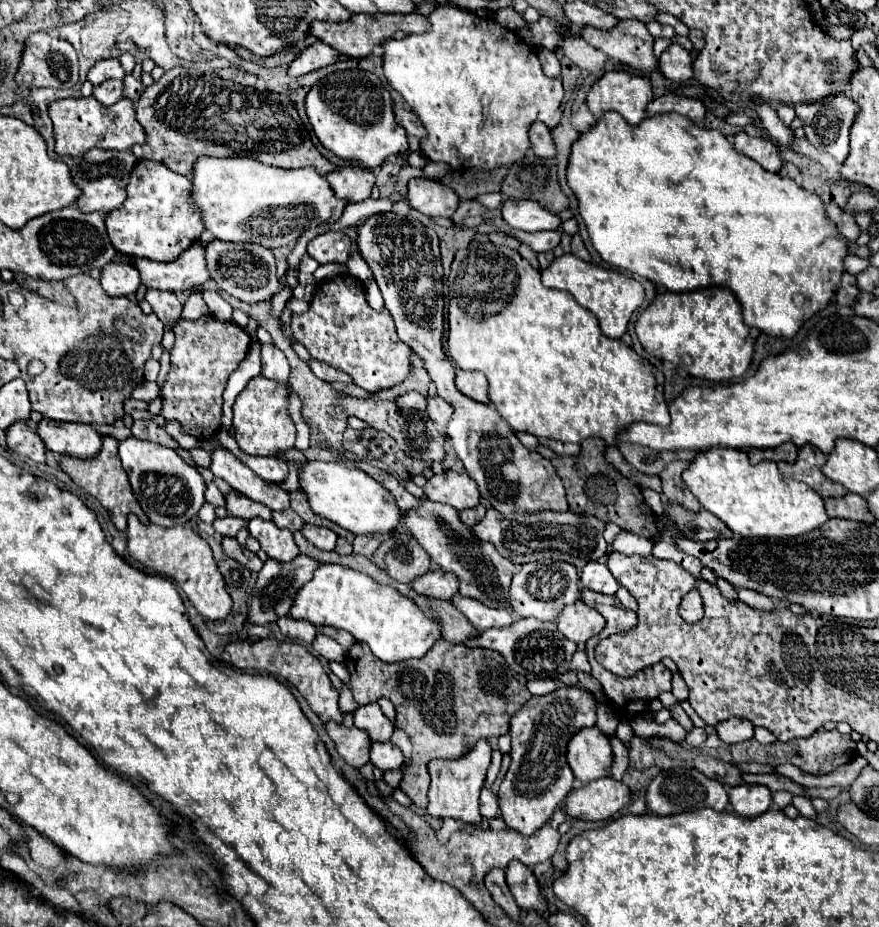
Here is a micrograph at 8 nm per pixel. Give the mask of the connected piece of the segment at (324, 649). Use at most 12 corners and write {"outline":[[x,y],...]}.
{"outline":[[316,636],[312,650],[334,662],[344,660],[344,648],[336,640]]}

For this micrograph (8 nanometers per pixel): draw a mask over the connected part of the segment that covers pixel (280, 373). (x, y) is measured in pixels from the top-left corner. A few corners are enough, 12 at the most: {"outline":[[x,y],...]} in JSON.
{"outline":[[262,344],[262,376],[288,384],[290,366],[282,350]]}

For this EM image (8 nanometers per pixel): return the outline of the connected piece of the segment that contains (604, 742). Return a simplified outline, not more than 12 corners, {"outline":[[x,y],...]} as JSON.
{"outline":[[596,726],[568,744],[580,782],[608,776],[612,746]]}

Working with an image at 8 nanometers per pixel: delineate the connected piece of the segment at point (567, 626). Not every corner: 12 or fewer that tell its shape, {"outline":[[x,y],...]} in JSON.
{"outline":[[582,600],[558,616],[558,630],[576,644],[600,634],[604,616]]}

